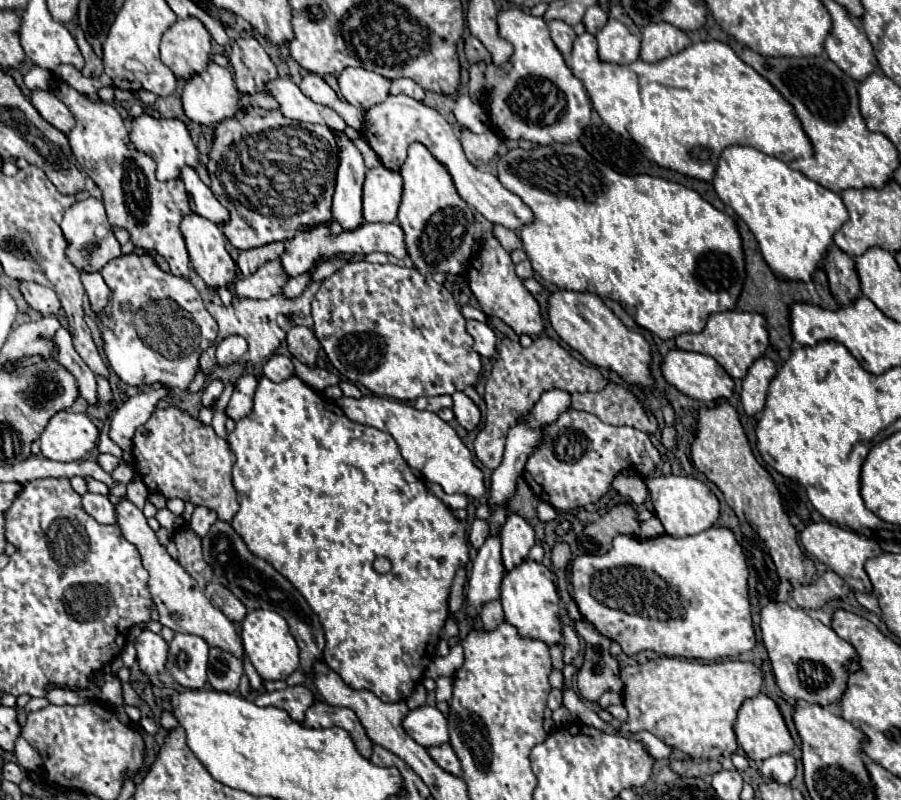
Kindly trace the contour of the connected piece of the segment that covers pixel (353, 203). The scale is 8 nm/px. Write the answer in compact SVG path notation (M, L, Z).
M341 134L341 164L337 170L337 186L333 196L333 218L343 230L357 230L363 224L361 194L365 180L365 164L361 152Z

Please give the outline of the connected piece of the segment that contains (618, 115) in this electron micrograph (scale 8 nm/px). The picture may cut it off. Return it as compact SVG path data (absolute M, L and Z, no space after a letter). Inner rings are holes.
M585 32L575 38L567 66L583 82L601 120L623 138L635 140L643 148L643 154L663 168L671 168L685 176L711 182L721 152L733 144L753 146L759 152L775 156L787 164L797 158L813 156L813 146L799 118L795 116L793 106L779 94L779 90L767 78L763 78L749 64L745 64L731 50L729 44L717 40L697 42L657 64L637 60L627 66L621 66L601 62L597 56L595 36Z

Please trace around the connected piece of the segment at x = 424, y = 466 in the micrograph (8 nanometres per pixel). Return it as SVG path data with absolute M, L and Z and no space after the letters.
M343 396L337 402L345 410L347 418L351 418L353 422L389 432L399 444L405 462L411 468L419 470L425 476L425 480L439 484L447 494L457 492L469 498L481 498L485 494L483 472L475 466L473 454L461 442L457 432L447 422L443 422L435 412L421 412L411 404L393 398L379 398L379 396L363 396L361 400Z

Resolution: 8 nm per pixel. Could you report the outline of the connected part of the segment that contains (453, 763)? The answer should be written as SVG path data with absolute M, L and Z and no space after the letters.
M445 744L445 746L435 746L435 748L429 748L427 750L429 756L437 762L437 766L441 766L445 772L453 774L453 776L463 776L463 770L461 770L461 762L457 758L457 754L453 752L451 744Z

